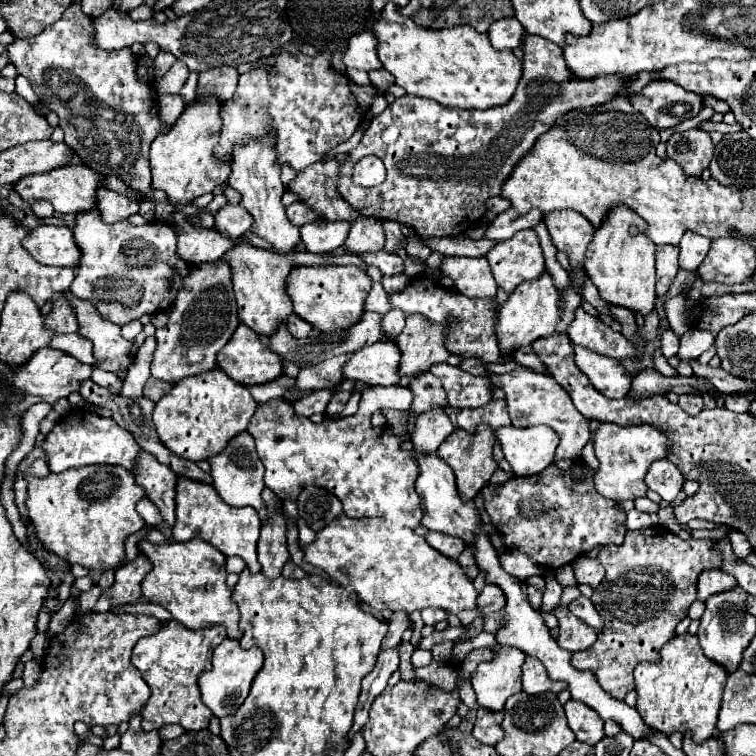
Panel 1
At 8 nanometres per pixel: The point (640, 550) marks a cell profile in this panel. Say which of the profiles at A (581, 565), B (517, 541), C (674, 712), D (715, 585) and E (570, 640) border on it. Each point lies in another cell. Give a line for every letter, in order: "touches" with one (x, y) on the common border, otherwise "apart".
A: touches (605, 571)
B: touches (617, 544)
C: touches (650, 661)
D: touches (698, 577)
E: touches (587, 648)

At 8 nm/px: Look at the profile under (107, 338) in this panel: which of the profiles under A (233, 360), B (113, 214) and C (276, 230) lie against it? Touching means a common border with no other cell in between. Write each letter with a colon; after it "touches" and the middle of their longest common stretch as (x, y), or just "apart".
A: apart
B: apart
C: apart

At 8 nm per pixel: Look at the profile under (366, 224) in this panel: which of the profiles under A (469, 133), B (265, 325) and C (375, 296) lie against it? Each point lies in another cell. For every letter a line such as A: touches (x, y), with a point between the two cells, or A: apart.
A: touches (370, 216)
B: touches (353, 253)
C: apart

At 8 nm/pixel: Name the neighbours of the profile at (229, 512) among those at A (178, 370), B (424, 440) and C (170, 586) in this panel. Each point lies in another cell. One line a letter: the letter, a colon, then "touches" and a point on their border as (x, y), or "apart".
A: apart
B: apart
C: touches (202, 540)

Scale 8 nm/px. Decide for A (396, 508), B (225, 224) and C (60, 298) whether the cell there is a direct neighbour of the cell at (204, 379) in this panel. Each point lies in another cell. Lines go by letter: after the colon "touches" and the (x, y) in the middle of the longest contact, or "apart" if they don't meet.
A: touches (251, 416)
B: apart
C: apart

